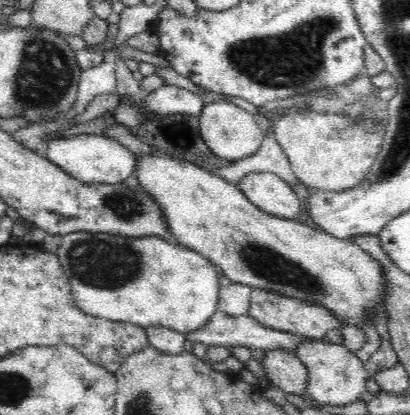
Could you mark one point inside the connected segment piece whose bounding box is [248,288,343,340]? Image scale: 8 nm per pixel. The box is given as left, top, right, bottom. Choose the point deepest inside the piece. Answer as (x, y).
(312, 321)

